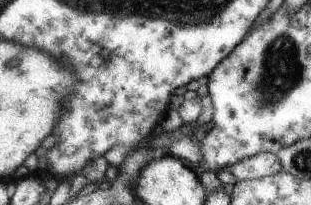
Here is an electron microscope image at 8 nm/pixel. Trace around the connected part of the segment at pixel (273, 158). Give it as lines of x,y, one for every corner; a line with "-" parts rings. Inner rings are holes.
261,152
238,161
228,170
237,180
256,180
283,171
279,158
271,152

